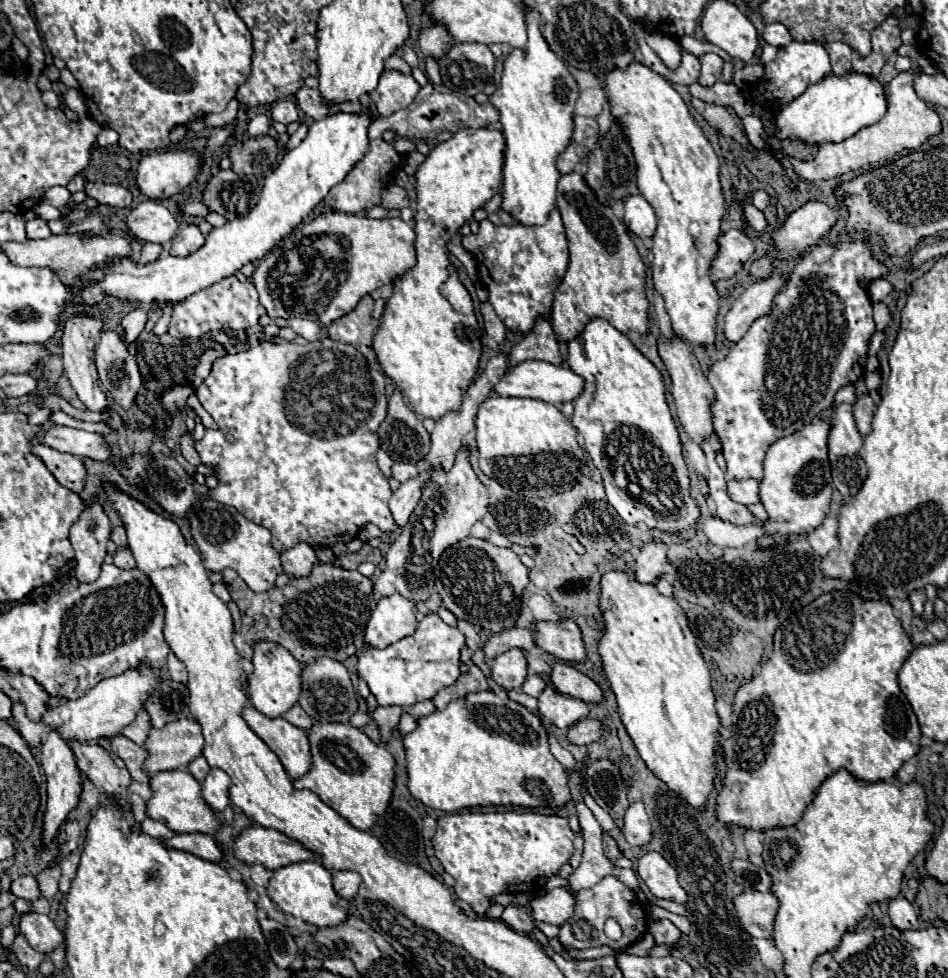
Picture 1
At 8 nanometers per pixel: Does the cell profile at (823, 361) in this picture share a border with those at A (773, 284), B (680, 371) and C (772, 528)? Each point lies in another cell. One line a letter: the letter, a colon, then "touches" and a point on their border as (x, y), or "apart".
A: touches (764, 314)
B: touches (712, 402)
C: touches (782, 438)

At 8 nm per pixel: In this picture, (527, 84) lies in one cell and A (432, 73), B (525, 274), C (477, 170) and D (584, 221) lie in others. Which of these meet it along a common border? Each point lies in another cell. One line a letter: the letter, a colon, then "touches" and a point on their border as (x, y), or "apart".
A: apart
B: touches (536, 225)
C: touches (504, 157)
D: touches (556, 192)

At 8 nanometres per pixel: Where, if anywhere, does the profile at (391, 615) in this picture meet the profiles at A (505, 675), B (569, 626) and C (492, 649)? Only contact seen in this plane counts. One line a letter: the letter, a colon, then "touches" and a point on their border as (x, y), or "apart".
A: apart
B: apart
C: apart

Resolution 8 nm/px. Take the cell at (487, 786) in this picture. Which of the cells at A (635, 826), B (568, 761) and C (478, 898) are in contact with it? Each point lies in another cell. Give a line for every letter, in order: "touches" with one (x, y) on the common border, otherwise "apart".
A: apart
B: touches (550, 750)
C: touches (453, 812)

